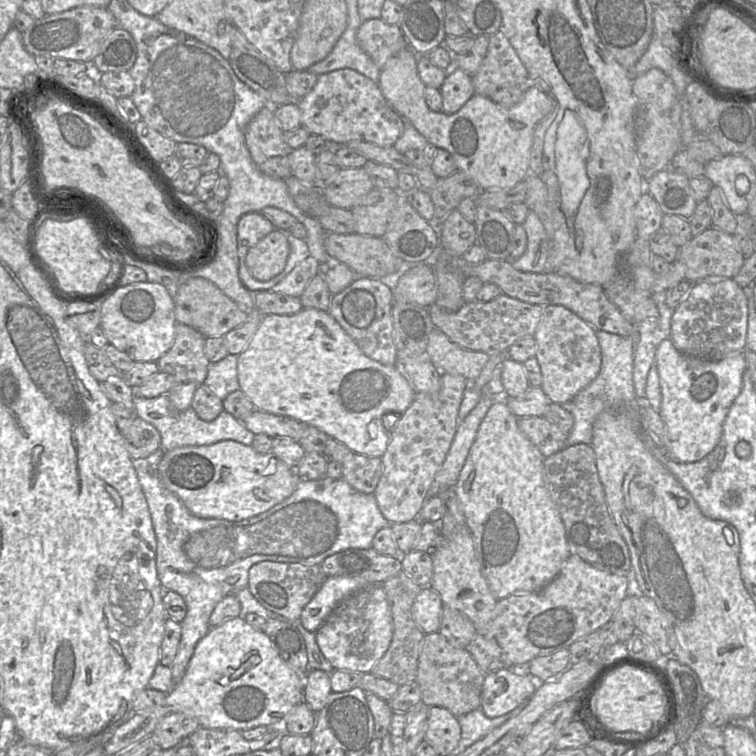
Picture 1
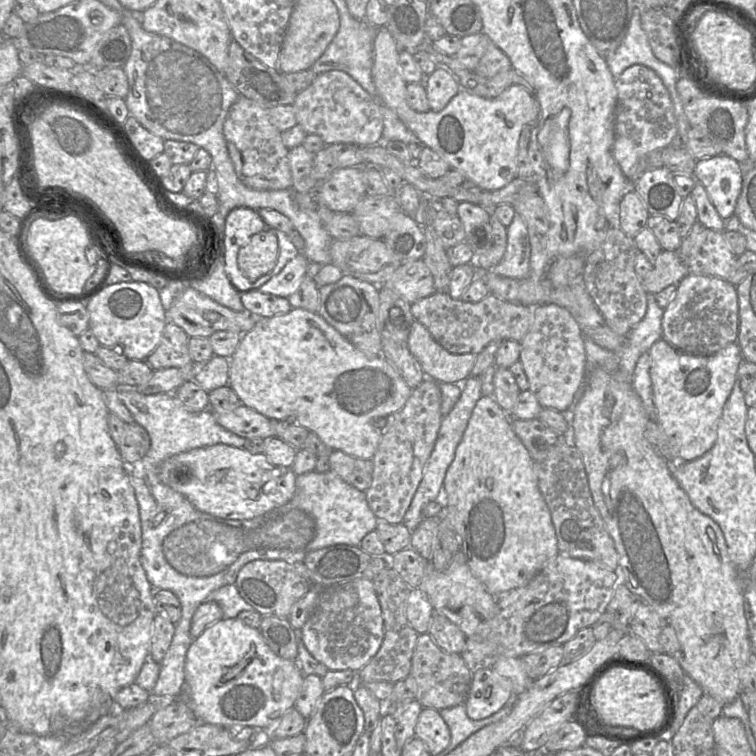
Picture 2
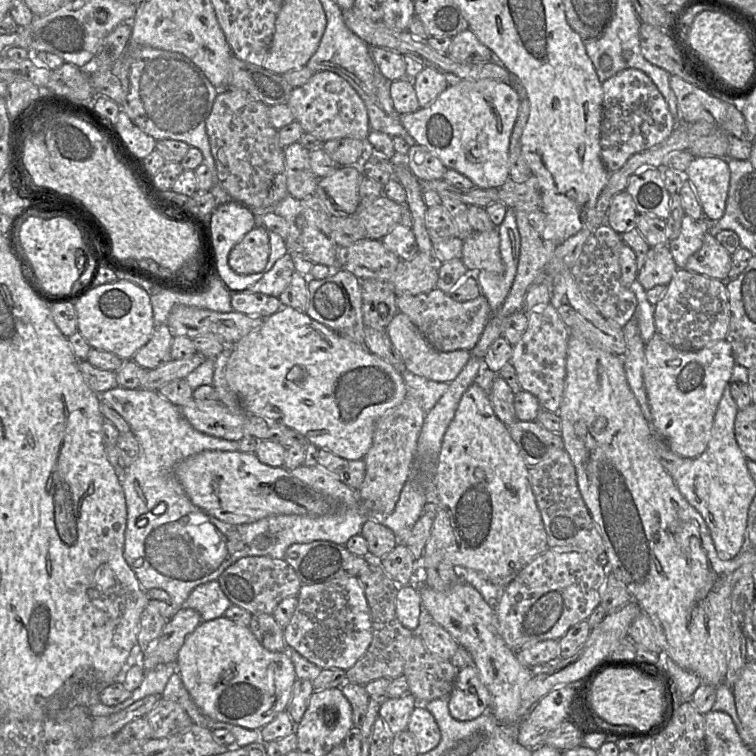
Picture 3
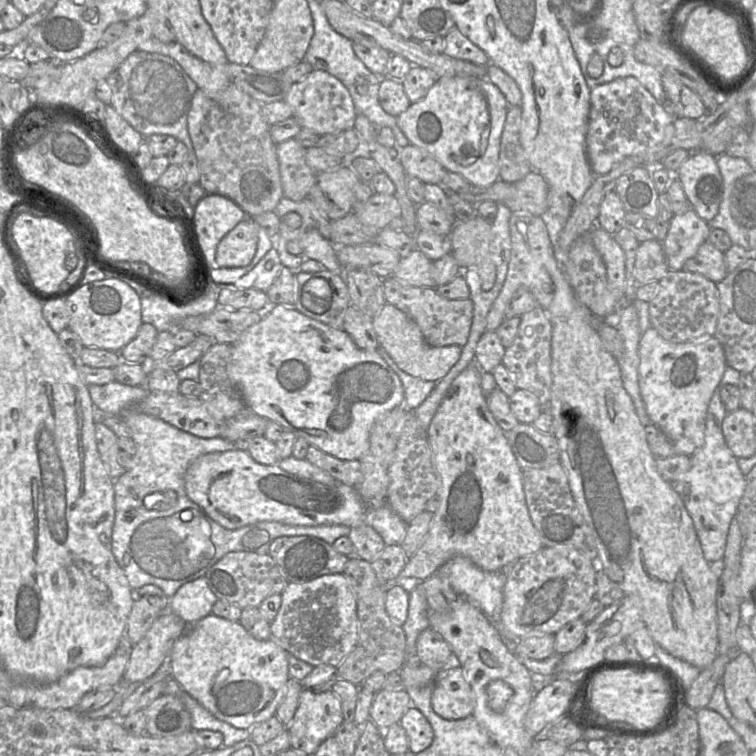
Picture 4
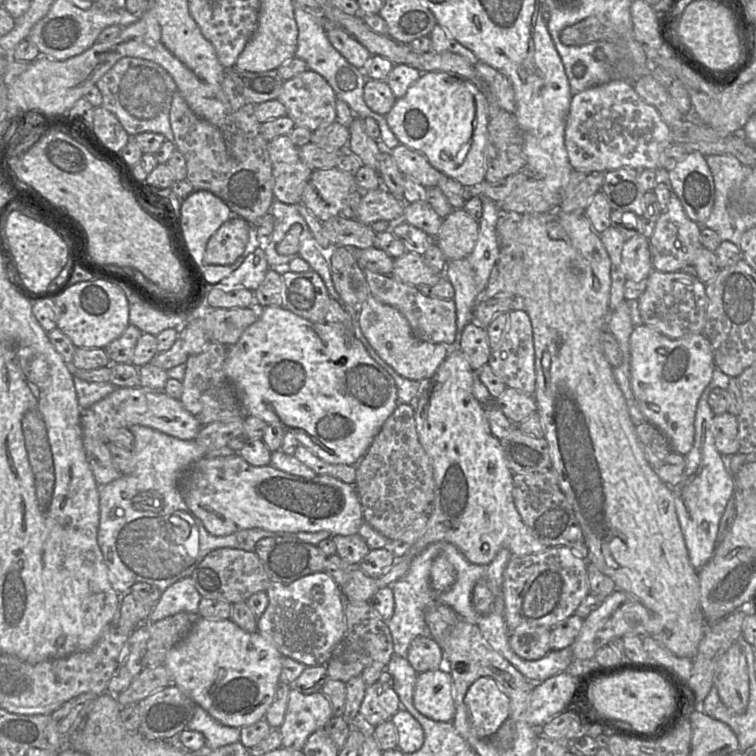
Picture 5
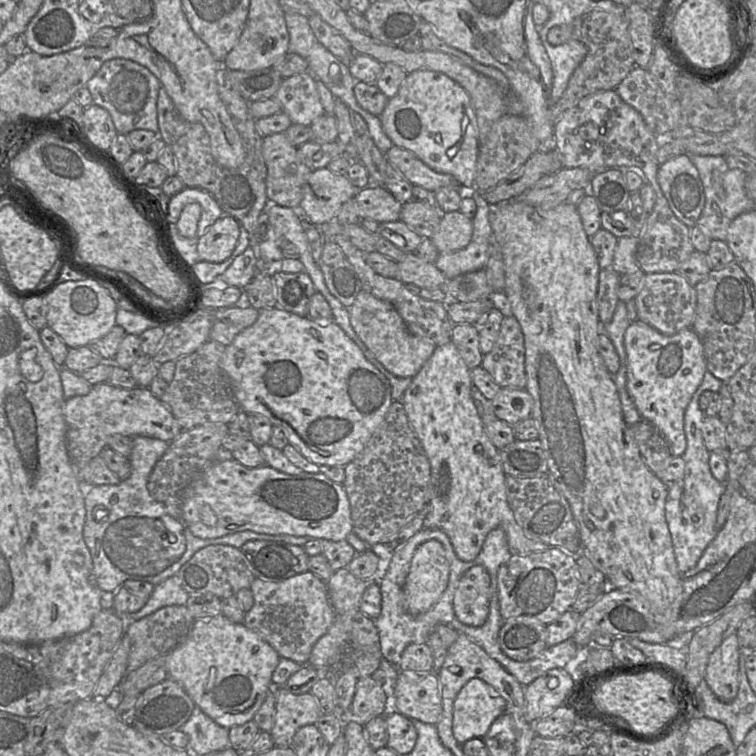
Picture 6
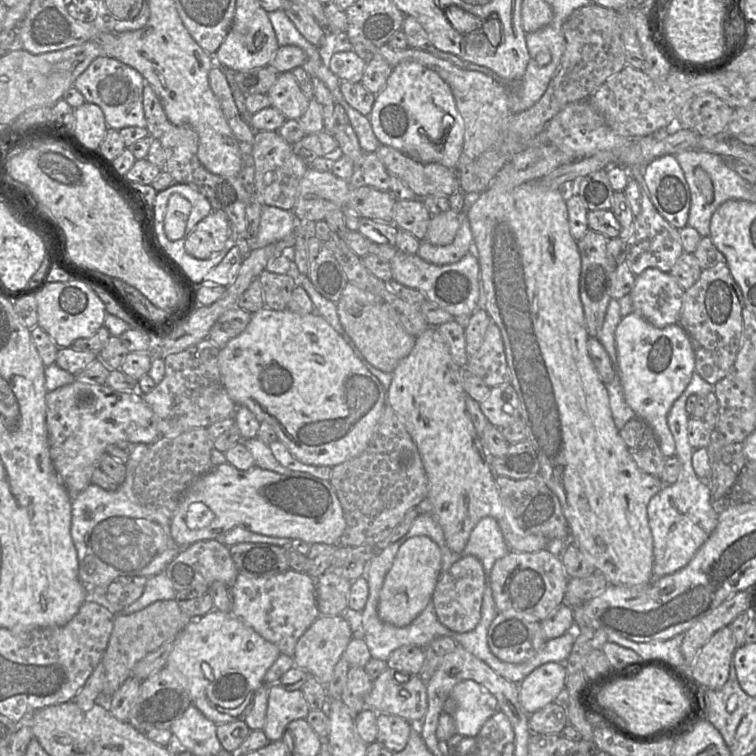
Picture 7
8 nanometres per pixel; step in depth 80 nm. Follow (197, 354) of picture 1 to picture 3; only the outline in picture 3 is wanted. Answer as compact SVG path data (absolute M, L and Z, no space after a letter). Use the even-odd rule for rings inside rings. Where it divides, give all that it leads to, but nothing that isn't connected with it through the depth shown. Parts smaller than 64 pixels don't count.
M166 324L155 325L150 340L133 355L132 361L151 370L172 360L170 348L173 337Z

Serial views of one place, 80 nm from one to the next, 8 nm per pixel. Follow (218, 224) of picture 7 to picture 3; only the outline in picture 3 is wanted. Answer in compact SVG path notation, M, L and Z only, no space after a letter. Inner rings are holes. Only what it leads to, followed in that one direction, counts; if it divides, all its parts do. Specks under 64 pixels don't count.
M256 226L231 249L228 264L238 274L263 273L269 255L268 230L263 226Z

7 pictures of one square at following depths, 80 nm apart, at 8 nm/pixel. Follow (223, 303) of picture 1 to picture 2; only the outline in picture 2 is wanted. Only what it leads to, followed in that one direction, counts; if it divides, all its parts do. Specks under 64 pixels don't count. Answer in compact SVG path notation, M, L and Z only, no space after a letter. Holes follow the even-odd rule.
M186 289L174 301L170 309L166 311L166 318L167 322L180 327L189 337L209 338L213 333L219 331L232 331L239 334L248 333L261 318L268 317L255 316L246 311L233 311L195 289Z

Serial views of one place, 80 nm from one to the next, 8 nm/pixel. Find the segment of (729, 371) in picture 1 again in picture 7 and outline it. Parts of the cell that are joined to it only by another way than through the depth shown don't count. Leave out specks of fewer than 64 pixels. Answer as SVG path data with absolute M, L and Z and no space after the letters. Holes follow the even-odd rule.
M635 311L622 317L615 331L618 373L626 403L637 417L645 421L658 439L665 458L675 457L675 441L668 427L667 416L674 402L681 396L695 373L695 355L691 341L678 324L656 328Z

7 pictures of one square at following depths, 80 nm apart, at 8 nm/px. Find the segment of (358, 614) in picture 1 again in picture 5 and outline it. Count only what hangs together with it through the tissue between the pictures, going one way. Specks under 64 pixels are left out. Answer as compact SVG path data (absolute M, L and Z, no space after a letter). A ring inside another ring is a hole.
M317 572L289 584L273 582L265 592L269 603L258 618L258 632L283 656L306 666L325 666L347 630L345 599L336 581L325 572Z

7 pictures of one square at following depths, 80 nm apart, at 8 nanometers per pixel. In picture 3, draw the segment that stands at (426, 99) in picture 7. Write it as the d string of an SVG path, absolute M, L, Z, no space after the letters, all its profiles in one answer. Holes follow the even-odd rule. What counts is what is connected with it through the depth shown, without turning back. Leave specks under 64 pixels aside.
M493 79L450 84L429 106L400 115L400 121L416 144L435 154L447 168L466 176L479 188L500 188L509 179L509 145L520 107L518 92L509 84Z

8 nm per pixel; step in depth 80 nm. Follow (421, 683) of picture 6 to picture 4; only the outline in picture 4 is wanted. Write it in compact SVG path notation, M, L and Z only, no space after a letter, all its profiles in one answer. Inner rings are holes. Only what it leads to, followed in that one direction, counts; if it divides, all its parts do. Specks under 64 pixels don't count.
M459 666L445 667L437 672L431 705L434 712L445 720L460 720L472 715L474 693Z

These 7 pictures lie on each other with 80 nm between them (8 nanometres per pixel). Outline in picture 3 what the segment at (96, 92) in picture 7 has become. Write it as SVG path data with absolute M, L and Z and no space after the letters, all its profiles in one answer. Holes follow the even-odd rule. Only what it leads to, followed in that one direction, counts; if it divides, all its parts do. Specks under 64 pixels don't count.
M129 44L122 56L111 66L120 80L125 98L121 111L145 134L158 140L177 140L199 149L203 162L215 167L206 133L206 121L219 93L201 69L190 59L176 52Z

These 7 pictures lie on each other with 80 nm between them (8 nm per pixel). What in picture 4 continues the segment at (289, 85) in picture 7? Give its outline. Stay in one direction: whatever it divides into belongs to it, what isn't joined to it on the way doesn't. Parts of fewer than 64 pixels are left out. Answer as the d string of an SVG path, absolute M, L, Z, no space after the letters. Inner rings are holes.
M313 69L304 79L291 84L283 101L293 109L301 128L318 136L354 129L358 113L353 99L343 83L326 71Z

